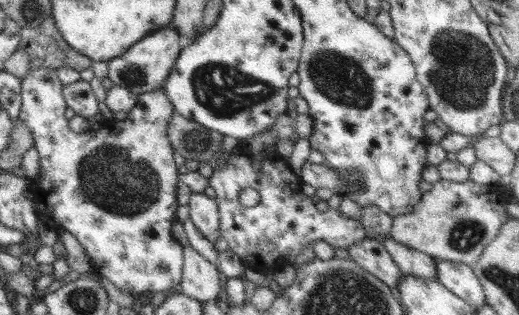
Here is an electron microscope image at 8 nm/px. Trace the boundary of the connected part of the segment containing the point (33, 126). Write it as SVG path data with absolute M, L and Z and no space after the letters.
M38 68L30 70L29 74L21 81L21 99L22 107L21 113L19 113L18 120L23 123L27 129L31 132L34 139L34 147L39 154L40 163L40 178L35 181L37 184L37 195L35 195L36 210L41 214L45 214L51 227L58 230L68 231L75 239L83 245L87 255L90 257L93 272L98 275L107 277L113 285L117 286L117 289L121 291L127 291L129 295L133 297L139 296L142 293L151 291L153 295L158 297L162 294L170 293L171 289L176 286L182 280L182 269L184 264L183 246L177 243L172 236L172 227L176 221L176 211L178 208L177 203L177 188L180 186L180 172L175 166L175 160L173 160L174 149L170 144L168 138L168 125L169 119L173 117L175 111L173 105L167 98L167 94L163 92L163 89L151 91L150 93L143 93L138 96L137 104L133 107L127 115L124 121L117 121L115 119L106 120L100 129L95 131L86 131L83 133L75 133L69 128L67 117L65 112L67 111L66 101L62 95L63 85L57 76L57 73L52 68Z

